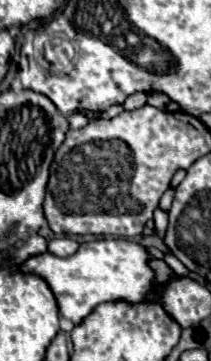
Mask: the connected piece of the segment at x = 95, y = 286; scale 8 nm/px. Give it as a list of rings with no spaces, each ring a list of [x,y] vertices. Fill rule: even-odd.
[[[102,238],[80,244],[78,252],[68,258],[60,258],[50,252],[30,256],[24,264],[20,264],[20,270],[40,276],[50,286],[60,314],[76,324],[102,302],[120,298],[126,302],[142,302],[144,298],[154,298],[154,274],[148,266],[150,258],[152,256],[140,244],[128,242],[124,238]]]

